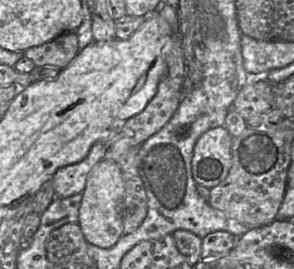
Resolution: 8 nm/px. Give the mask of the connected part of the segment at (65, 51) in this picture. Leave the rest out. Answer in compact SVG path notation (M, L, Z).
M65 32L47 43L28 48L23 52L23 56L36 66L65 68L78 52L76 32Z

